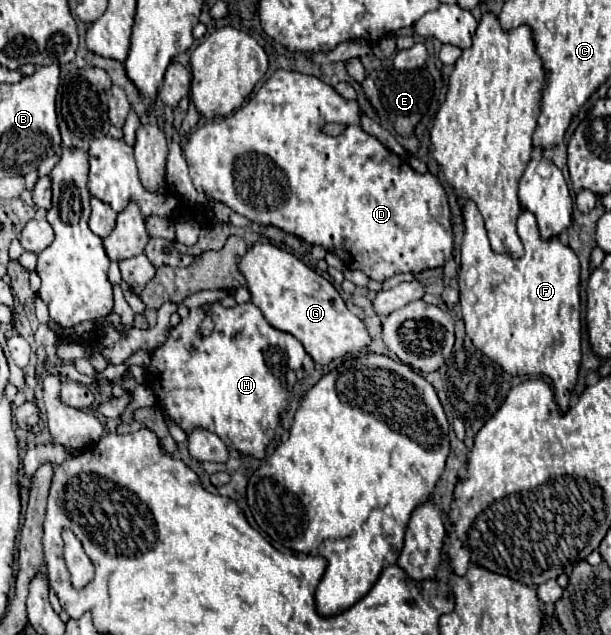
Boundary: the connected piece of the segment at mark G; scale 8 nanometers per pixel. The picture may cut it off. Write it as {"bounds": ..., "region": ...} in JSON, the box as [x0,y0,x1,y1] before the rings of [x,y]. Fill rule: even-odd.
{"bounds":[240,242,370,364],"region":[[[262,242],[246,252],[240,260],[240,270],[248,282],[252,304],[262,310],[264,318],[274,328],[296,336],[316,364],[330,364],[332,360],[356,354],[370,344],[364,322],[346,308],[338,290],[296,256],[270,242]]]}

